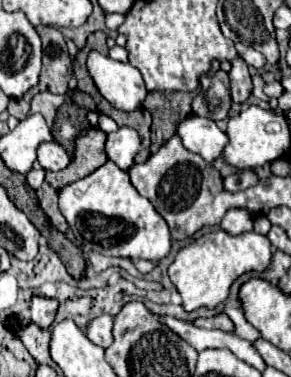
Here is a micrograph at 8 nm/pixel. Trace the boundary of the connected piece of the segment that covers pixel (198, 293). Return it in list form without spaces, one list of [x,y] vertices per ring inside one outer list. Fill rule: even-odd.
[[[216,228],[206,232],[204,236],[196,238],[194,242],[186,244],[178,250],[174,262],[168,268],[168,276],[172,284],[178,288],[182,296],[182,306],[190,312],[200,306],[214,308],[226,300],[230,284],[244,272],[264,272],[270,264],[270,242],[266,236],[250,230],[238,236]]]

